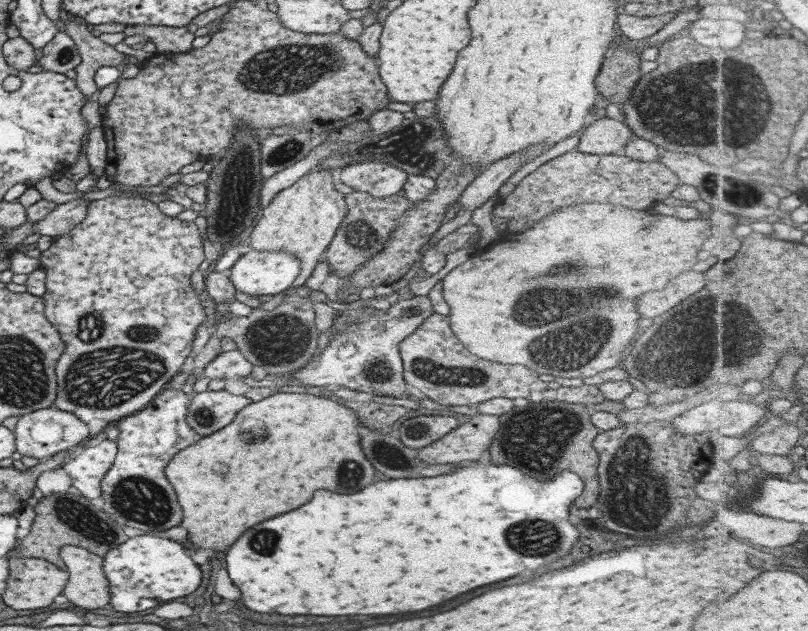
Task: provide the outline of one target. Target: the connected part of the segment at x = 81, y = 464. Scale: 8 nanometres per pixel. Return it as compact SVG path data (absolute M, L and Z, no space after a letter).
M104 437L98 439L93 444L84 447L82 452L71 458L66 464L62 465L63 472L69 477L73 488L76 488L83 498L97 498L100 496L100 484L107 469L112 466L116 455L116 442Z

